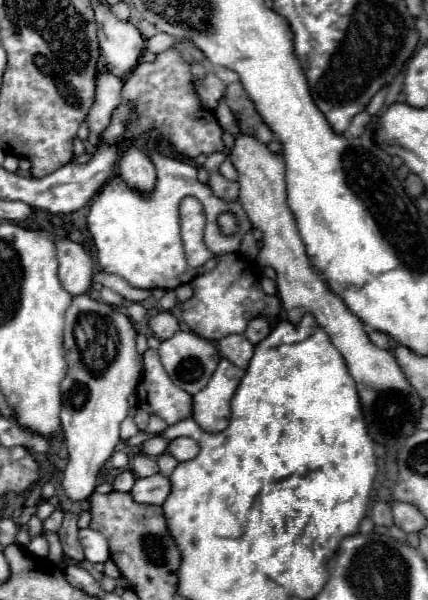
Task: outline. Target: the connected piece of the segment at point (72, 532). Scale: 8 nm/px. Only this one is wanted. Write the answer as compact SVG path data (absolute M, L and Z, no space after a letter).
M66 513L58 535L60 535L60 541L62 541L64 555L68 559L72 559L74 563L82 563L84 561L84 551L80 549L80 543L78 543L78 525L76 523L78 523L78 515Z

